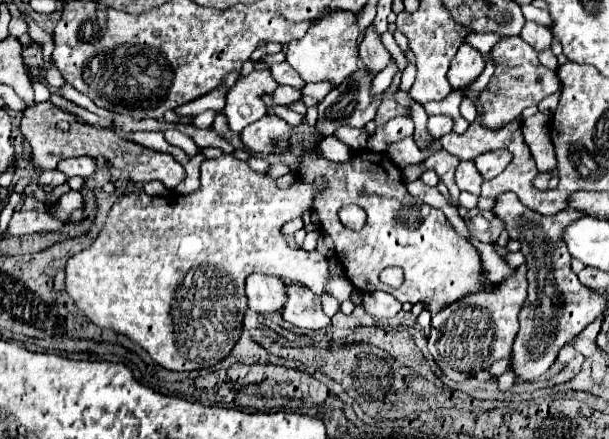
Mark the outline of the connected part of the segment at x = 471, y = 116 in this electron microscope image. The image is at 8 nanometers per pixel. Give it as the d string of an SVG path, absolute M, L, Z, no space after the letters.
M466 96L462 98L460 113L469 122L469 124L473 123L477 119L475 106L473 106L471 100L469 100Z

